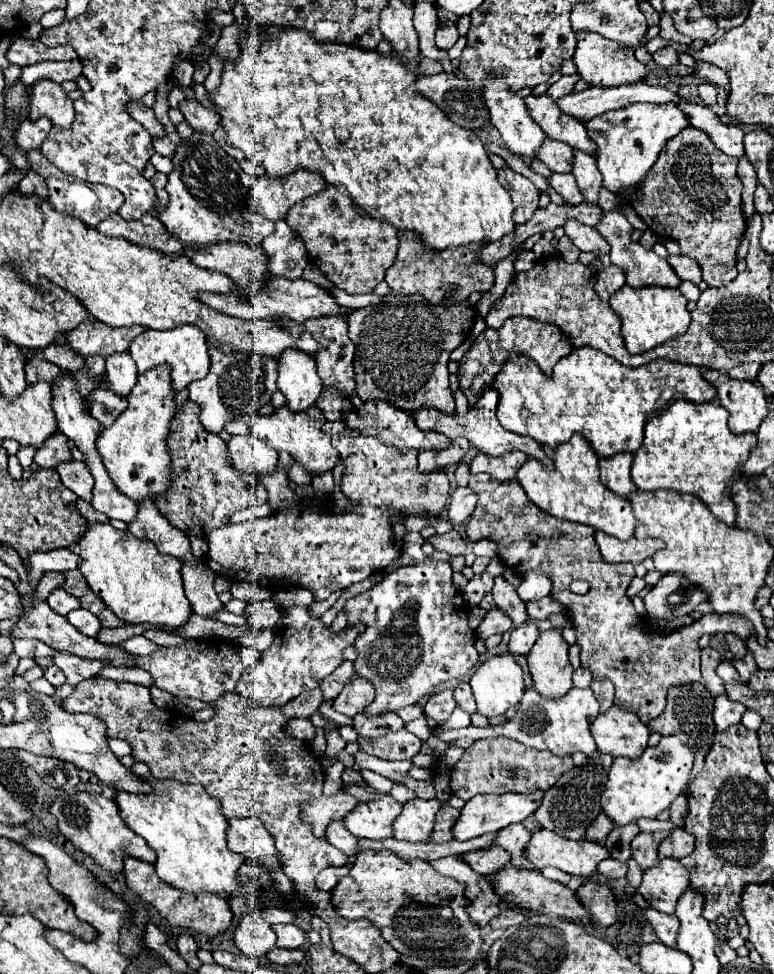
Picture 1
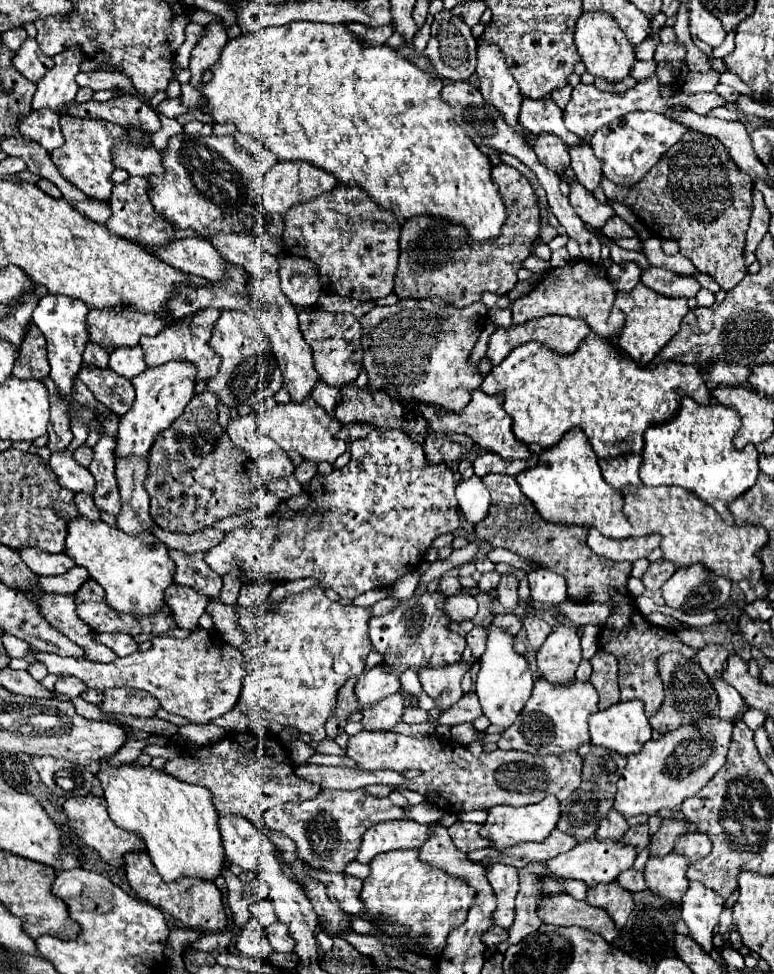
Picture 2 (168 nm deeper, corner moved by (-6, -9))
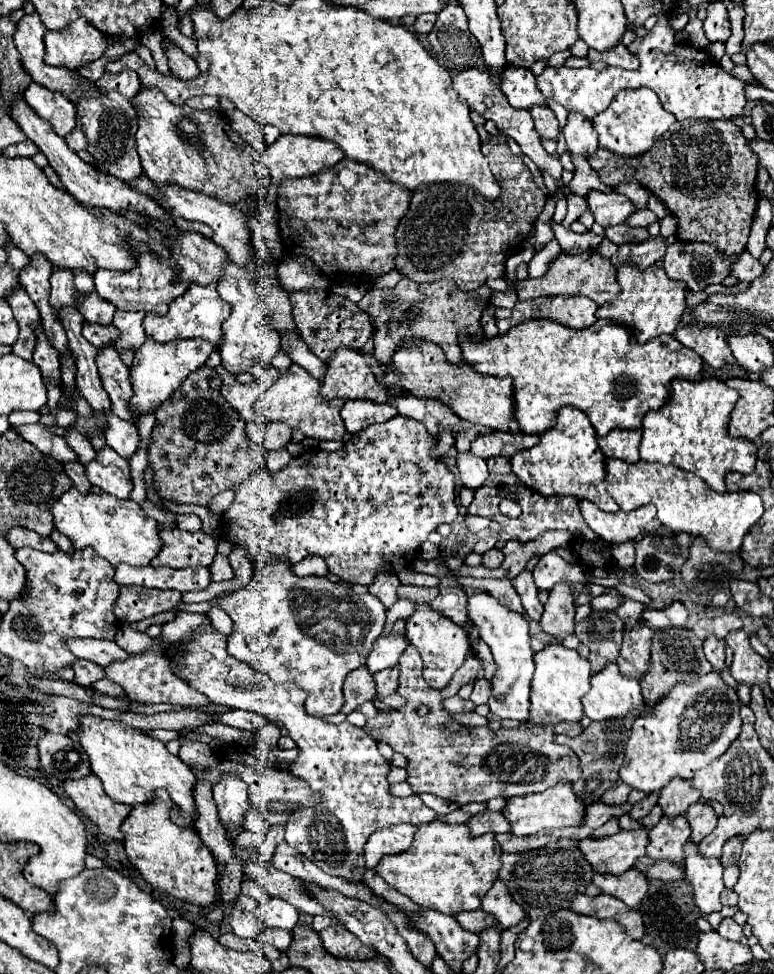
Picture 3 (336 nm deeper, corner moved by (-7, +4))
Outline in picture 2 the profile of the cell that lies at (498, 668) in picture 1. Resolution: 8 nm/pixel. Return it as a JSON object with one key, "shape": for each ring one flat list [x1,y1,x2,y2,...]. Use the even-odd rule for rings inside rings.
{"shape":[[489,625,489,641,487,641,487,649,481,655,481,669,477,673,477,681,475,681,475,691,477,697,481,701,483,707,483,715,493,723,493,725,501,725,501,727,509,727,513,725,515,717,521,713,521,709,525,707,531,689,533,689,533,677,531,677,531,669,529,663,523,659,523,655,519,655,513,649,513,635,509,635,507,631]]}

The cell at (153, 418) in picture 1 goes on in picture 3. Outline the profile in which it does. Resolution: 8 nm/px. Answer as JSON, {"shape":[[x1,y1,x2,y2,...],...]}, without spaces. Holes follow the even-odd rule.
{"shape":[[146,338,144,346,140,346,136,350,136,356,134,356,134,362,132,362,132,368,130,368,130,382,132,382,132,388,134,388,134,396,130,400,132,408,138,412,138,414,146,414,150,412,150,408,158,408,164,400,170,398,170,394,180,386,180,382,194,370,198,370,200,366,204,366,204,362,208,360,208,356,212,354,212,348,210,342,204,342,204,338,188,338,188,340,176,340,176,342,154,342,152,338]]}

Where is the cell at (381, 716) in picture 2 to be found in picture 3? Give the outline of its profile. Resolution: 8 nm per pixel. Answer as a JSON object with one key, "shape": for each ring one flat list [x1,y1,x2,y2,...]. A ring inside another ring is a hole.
{"shape":[[398,666,376,672,374,680,378,686,378,696,390,696,392,692,396,692,398,686]]}

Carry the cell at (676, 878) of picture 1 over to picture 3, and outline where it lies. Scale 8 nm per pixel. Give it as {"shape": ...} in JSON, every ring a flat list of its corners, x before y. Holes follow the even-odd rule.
{"shape":[[684,814,676,818,662,816,656,826,648,830,650,844,648,844,648,856,650,858,668,858,676,864,684,862,684,844,690,838,690,826]]}

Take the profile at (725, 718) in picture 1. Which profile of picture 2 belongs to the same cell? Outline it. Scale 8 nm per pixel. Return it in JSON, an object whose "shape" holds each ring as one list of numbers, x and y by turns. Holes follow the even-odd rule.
{"shape":[[715,679,713,687,719,695,719,717,731,719,735,723,743,711,743,705,745,705,741,695,731,685,727,685,723,679]]}

